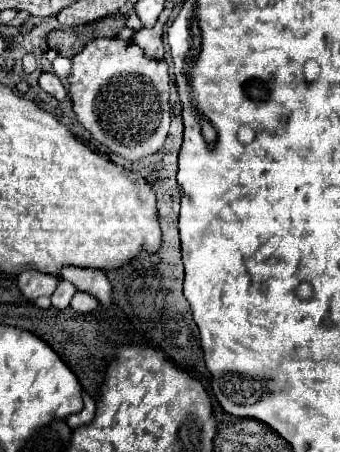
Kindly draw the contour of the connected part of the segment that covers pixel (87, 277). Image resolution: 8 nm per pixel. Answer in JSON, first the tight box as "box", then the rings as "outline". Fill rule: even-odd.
{"box":[62,268,112,306],"outline":[[[62,268],[62,278],[72,282],[78,290],[88,292],[98,296],[98,300],[102,302],[102,306],[110,306],[110,294],[112,294],[112,286],[106,278],[106,274],[102,270],[96,268]]]}

